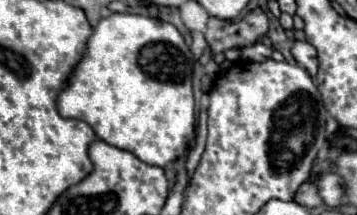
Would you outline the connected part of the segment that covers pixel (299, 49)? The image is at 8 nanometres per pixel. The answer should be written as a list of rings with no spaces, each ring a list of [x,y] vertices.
[[[295,42],[295,46],[291,48],[295,60],[311,74],[315,76],[319,70],[319,60],[317,60],[317,52],[309,42]]]

